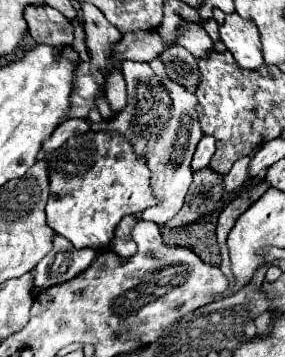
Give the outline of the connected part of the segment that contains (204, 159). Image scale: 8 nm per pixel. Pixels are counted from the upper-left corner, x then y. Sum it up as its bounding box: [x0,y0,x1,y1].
[192,135,216,171]

